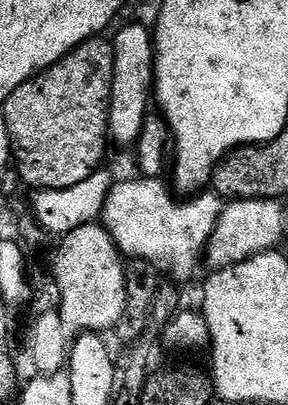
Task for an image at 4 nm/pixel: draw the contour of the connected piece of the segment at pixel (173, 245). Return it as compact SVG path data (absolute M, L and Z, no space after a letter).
M160 178L120 180L113 183L110 194L106 194L100 220L110 238L116 243L121 257L145 260L157 272L170 275L177 285L183 286L192 280L196 267L202 264L208 240L214 234L214 226L220 217L221 197L211 190L193 195L189 204L175 204L173 193Z

